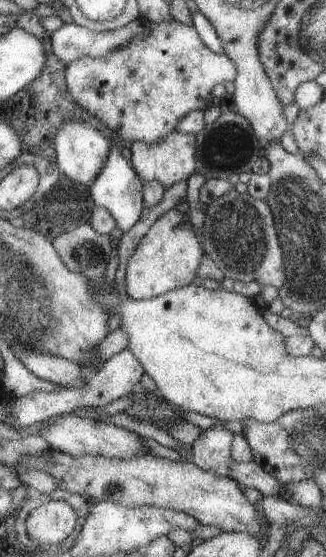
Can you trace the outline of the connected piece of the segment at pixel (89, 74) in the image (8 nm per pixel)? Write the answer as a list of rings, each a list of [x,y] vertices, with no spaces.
[[[172,18],[152,25],[148,34],[135,37],[127,46],[115,49],[102,59],[81,57],[73,61],[65,74],[70,95],[94,117],[108,124],[113,138],[154,143],[172,133],[189,113],[203,108],[202,100],[210,98],[210,91],[216,84],[234,82],[237,69],[226,54],[218,55],[209,50],[192,25]]]

